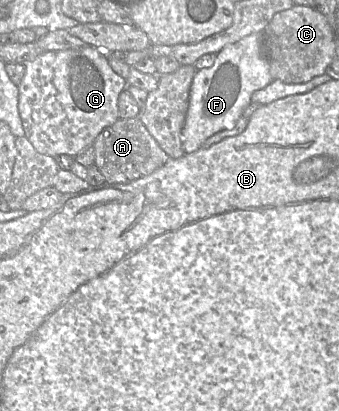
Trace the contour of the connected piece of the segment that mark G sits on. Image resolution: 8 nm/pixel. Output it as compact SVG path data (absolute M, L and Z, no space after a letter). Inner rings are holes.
M93 46L43 52L25 63L25 74L18 86L18 109L24 136L41 154L50 157L60 155L74 157L91 146L101 131L117 121L118 98L127 86L126 80L110 67L107 53Z

